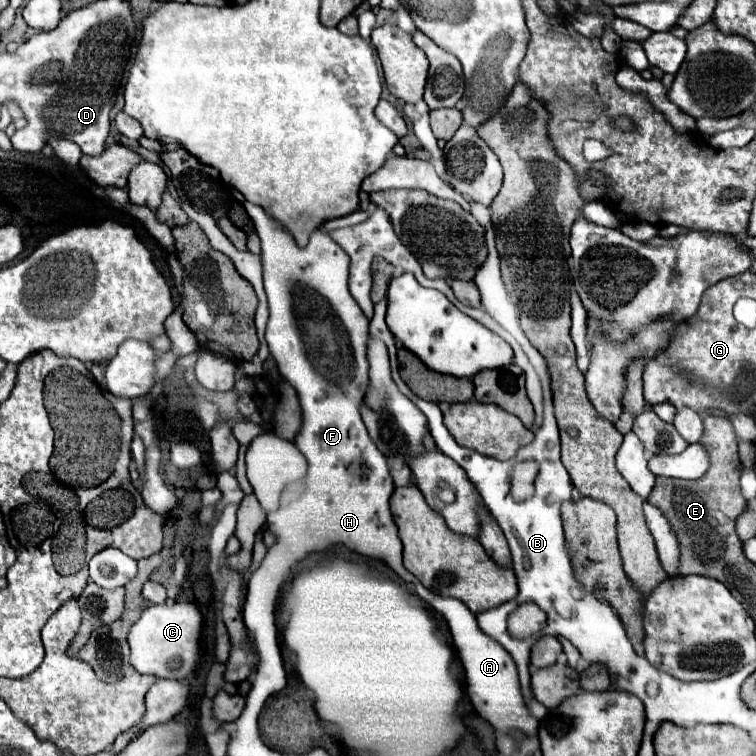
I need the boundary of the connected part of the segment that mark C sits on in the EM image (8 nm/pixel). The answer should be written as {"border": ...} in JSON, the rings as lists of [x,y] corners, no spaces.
{"border":[[[190,601],[150,605],[142,611],[142,617],[132,625],[128,633],[128,643],[132,649],[130,665],[140,673],[150,673],[162,679],[186,679],[200,657],[200,629],[202,615],[198,607]]]}

